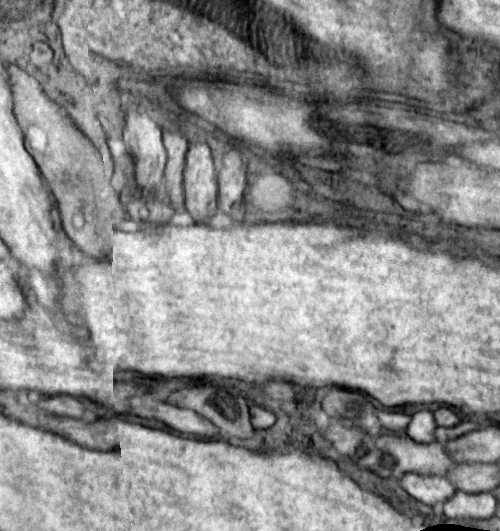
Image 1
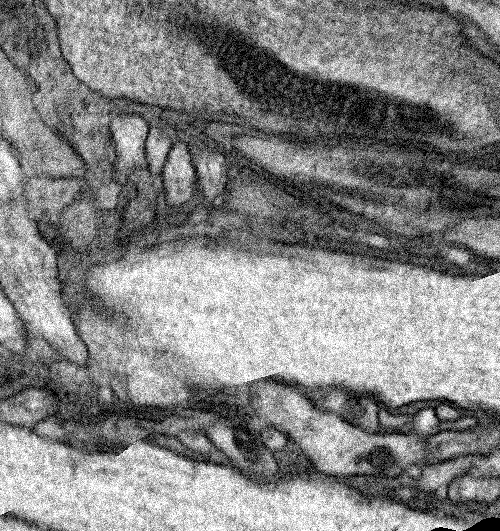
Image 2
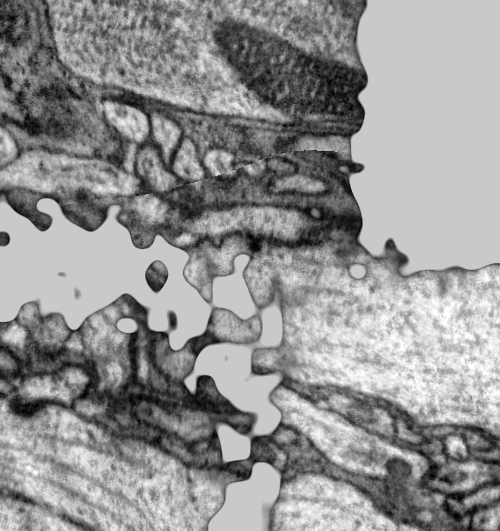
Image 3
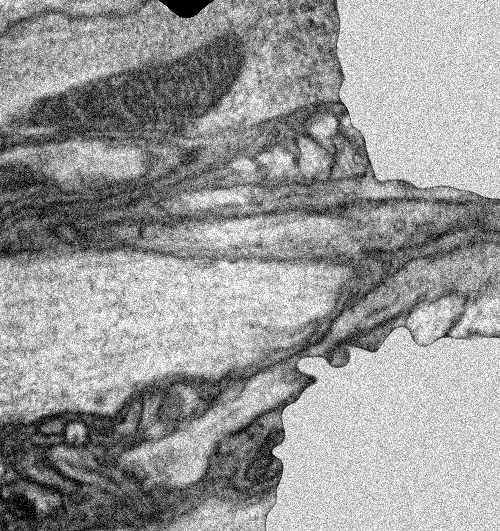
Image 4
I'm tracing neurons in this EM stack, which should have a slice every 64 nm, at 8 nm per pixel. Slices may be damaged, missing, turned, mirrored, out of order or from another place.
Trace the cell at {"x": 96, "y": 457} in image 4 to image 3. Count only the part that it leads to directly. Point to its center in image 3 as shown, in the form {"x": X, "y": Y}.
{"x": 458, "y": 477}

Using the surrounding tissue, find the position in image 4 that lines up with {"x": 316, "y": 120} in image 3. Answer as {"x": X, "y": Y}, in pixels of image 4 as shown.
{"x": 160, "y": 126}

